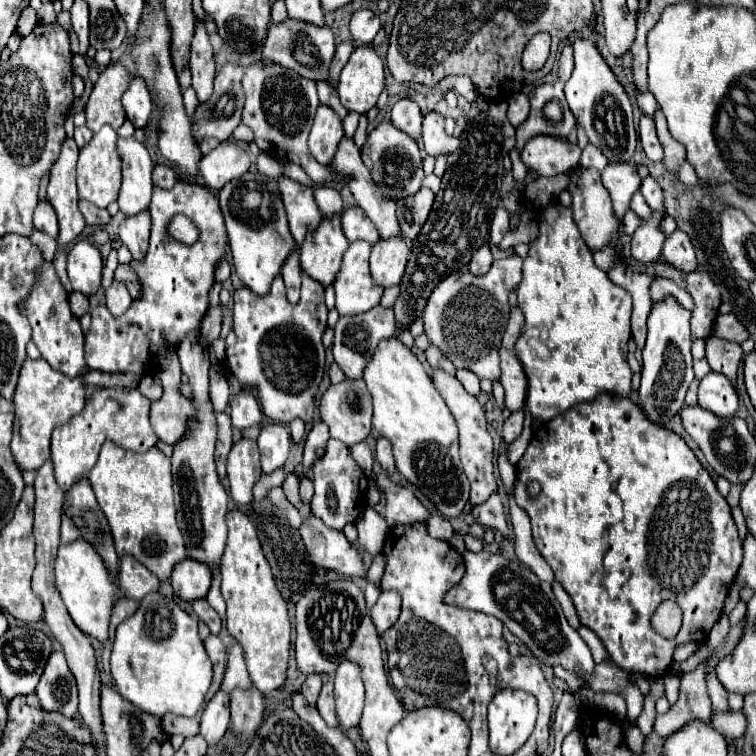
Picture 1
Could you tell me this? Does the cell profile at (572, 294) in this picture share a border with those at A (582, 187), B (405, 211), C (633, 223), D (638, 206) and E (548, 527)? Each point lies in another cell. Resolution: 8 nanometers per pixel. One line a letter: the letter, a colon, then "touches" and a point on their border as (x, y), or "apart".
A: touches (577, 225)
B: apart
C: apart
D: apart
E: touches (578, 404)

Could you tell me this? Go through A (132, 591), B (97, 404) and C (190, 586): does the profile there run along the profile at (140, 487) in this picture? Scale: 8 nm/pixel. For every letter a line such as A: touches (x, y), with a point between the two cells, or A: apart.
A: touches (142, 564)
B: touches (119, 446)
C: touches (175, 566)

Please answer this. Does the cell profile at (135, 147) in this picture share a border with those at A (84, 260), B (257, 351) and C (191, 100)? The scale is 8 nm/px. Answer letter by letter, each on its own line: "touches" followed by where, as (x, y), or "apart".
A: apart
B: apart
C: apart

